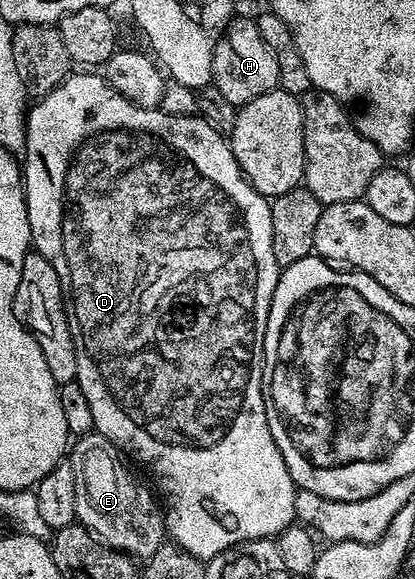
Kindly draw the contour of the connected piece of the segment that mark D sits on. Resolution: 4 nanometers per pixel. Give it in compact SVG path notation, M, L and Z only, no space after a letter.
M72 72L67 75L66 80L57 88L53 88L47 94L38 99L39 102L26 111L27 126L27 154L21 159L21 173L23 175L23 192L27 195L27 215L29 216L29 228L31 229L31 240L34 249L53 268L57 268L57 276L65 279L65 301L67 304L67 323L73 336L73 344L77 348L77 376L81 392L85 392L85 400L89 400L89 412L93 412L94 433L105 436L124 455L136 458L143 466L148 466L153 473L159 477L163 490L167 493L167 506L165 504L166 533L170 541L179 546L185 552L189 552L194 558L209 560L213 556L223 554L230 546L237 546L241 542L252 542L254 538L274 539L287 526L296 521L295 517L295 491L297 489L294 480L289 476L289 468L269 432L269 420L265 412L265 400L263 399L263 341L265 340L265 328L269 308L273 300L275 286L279 282L281 268L277 260L273 260L273 220L271 219L271 204L268 199L262 198L257 191L247 183L243 170L237 164L237 160L231 151L231 143L226 137L223 138L200 116L173 116L166 114L164 110L146 110L137 104L133 104L128 98L122 98L108 83L102 73L99 72Z

